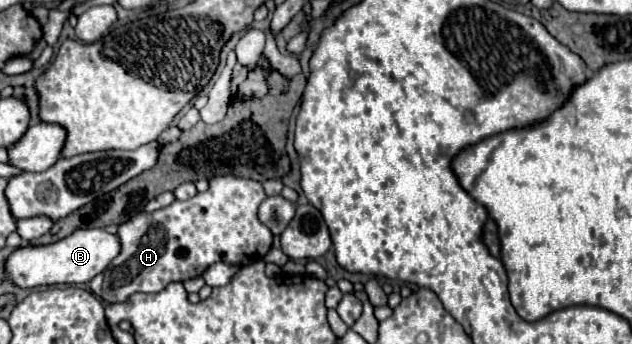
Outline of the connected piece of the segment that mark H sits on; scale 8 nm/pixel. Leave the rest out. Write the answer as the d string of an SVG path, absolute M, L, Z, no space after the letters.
M216 175L210 179L210 187L204 193L196 193L192 199L174 201L172 205L158 209L154 213L138 213L124 221L118 229L122 243L120 255L106 267L104 273L90 281L90 289L108 303L118 303L128 299L132 293L158 293L170 283L184 283L192 277L200 277L210 265L224 261L232 265L248 265L260 261L272 247L272 231L258 219L258 207L266 199L262 183L236 177L236 175Z

